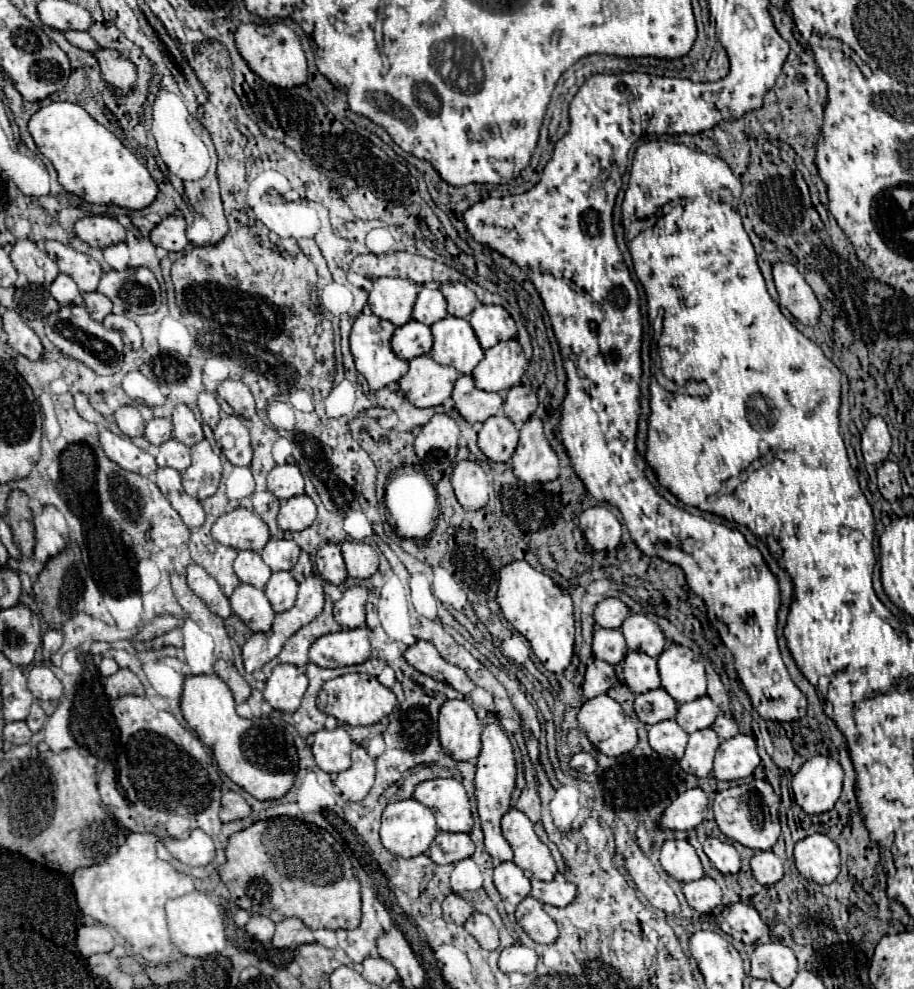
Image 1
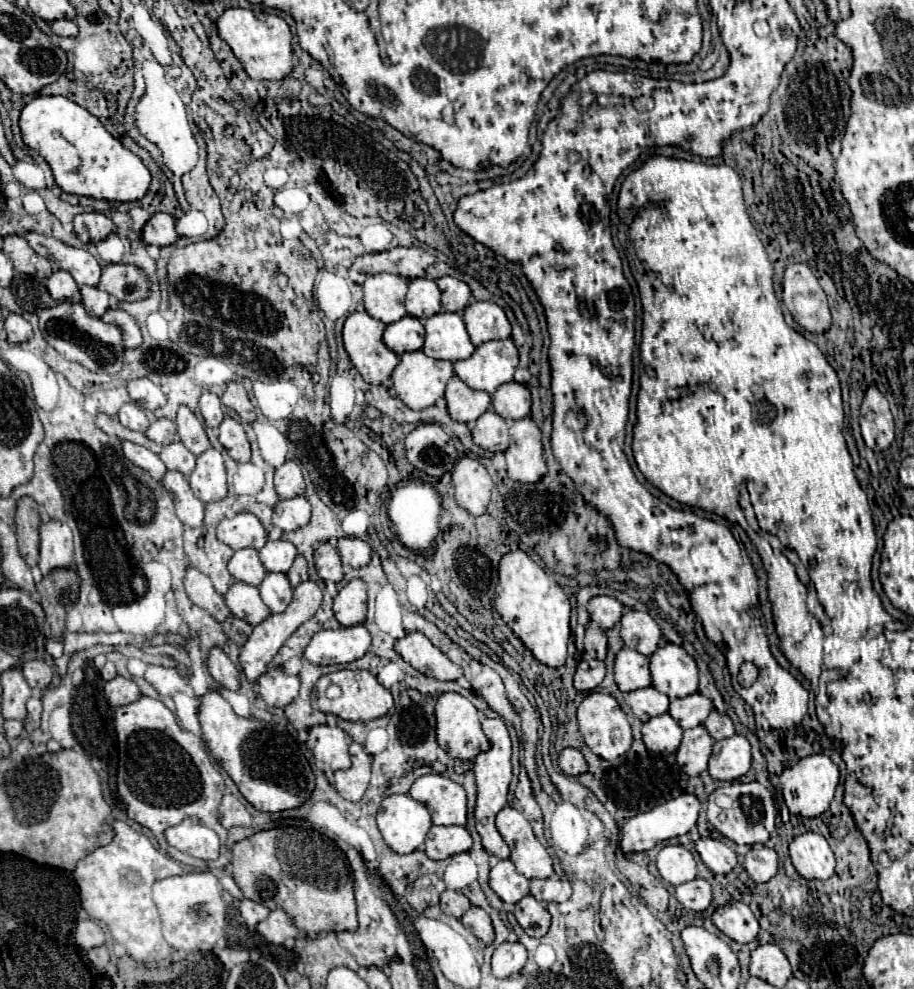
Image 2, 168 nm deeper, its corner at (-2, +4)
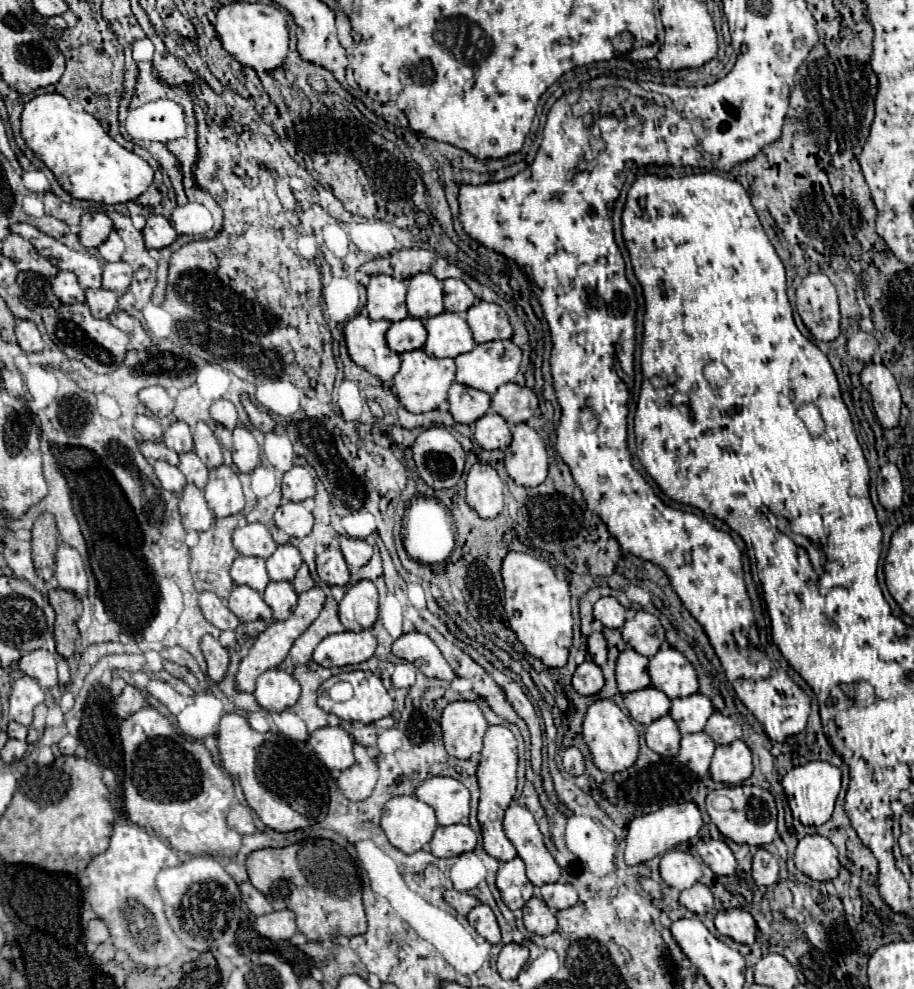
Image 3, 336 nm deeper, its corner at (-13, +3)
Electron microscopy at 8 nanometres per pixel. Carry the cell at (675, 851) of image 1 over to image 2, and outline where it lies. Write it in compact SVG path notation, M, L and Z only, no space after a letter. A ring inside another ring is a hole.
M665 845L657 855L657 869L671 885L681 885L697 877L697 863L681 845Z

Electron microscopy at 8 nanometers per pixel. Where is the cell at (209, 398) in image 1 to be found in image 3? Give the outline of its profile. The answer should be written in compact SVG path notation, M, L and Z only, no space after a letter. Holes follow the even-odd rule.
M230 400L214 402L212 408L210 408L210 414L218 424L222 424L228 430L234 430L238 426L238 412L236 412L236 406Z

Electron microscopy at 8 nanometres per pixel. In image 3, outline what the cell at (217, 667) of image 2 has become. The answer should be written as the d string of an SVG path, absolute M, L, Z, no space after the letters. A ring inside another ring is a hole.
M206 634L202 638L202 654L206 658L206 664L208 664L208 676L212 682L220 682L228 670L228 662L230 662L230 656L226 652L226 648L220 646L220 642L216 638L212 638L210 634Z

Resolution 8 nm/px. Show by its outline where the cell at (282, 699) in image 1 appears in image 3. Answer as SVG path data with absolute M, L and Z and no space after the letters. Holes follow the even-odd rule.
M282 668L266 670L256 680L254 698L270 714L292 708L300 696L300 684Z

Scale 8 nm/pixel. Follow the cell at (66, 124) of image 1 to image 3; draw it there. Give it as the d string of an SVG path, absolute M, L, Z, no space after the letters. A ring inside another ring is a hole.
M62 94L34 96L24 104L20 124L26 146L46 164L62 190L72 198L120 204L136 200L152 184L154 170L148 162L114 142L94 116L84 110L72 110Z

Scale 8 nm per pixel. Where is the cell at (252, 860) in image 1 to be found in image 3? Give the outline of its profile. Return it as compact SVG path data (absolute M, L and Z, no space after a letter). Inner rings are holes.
M316 838L286 848L262 848L248 856L246 868L252 886L268 898L274 910L288 908L296 914L296 926L310 942L326 942L326 940L334 940L336 936L352 938L366 932L366 914L362 908L362 884L360 884L358 868L356 862L352 868L350 854L336 842Z

